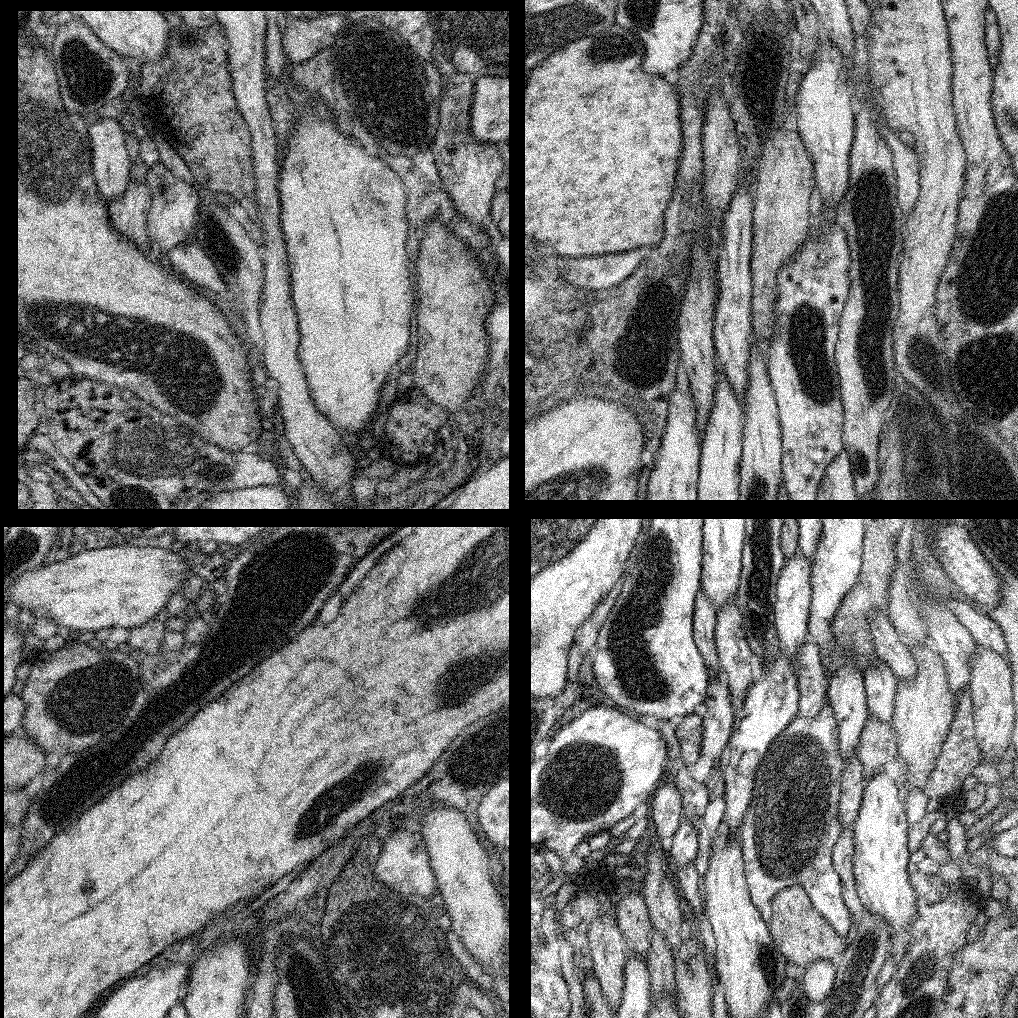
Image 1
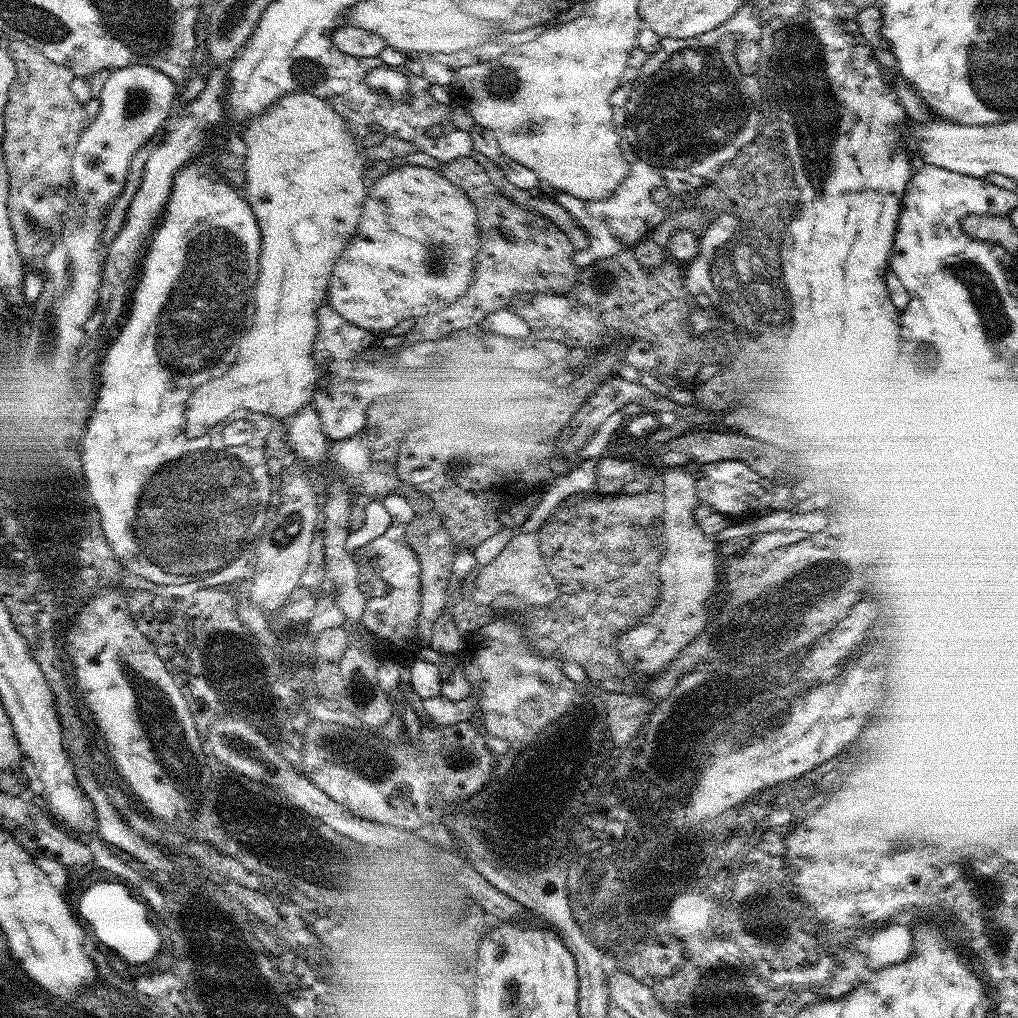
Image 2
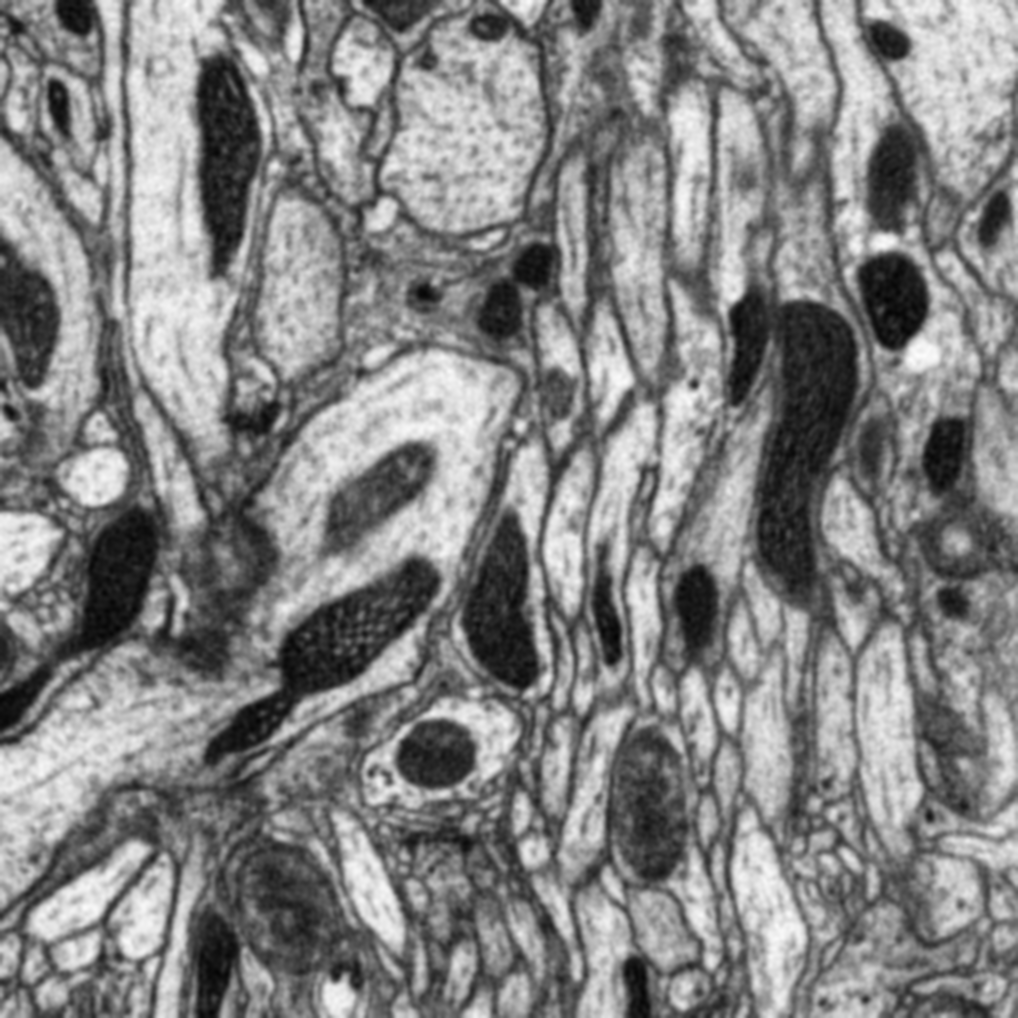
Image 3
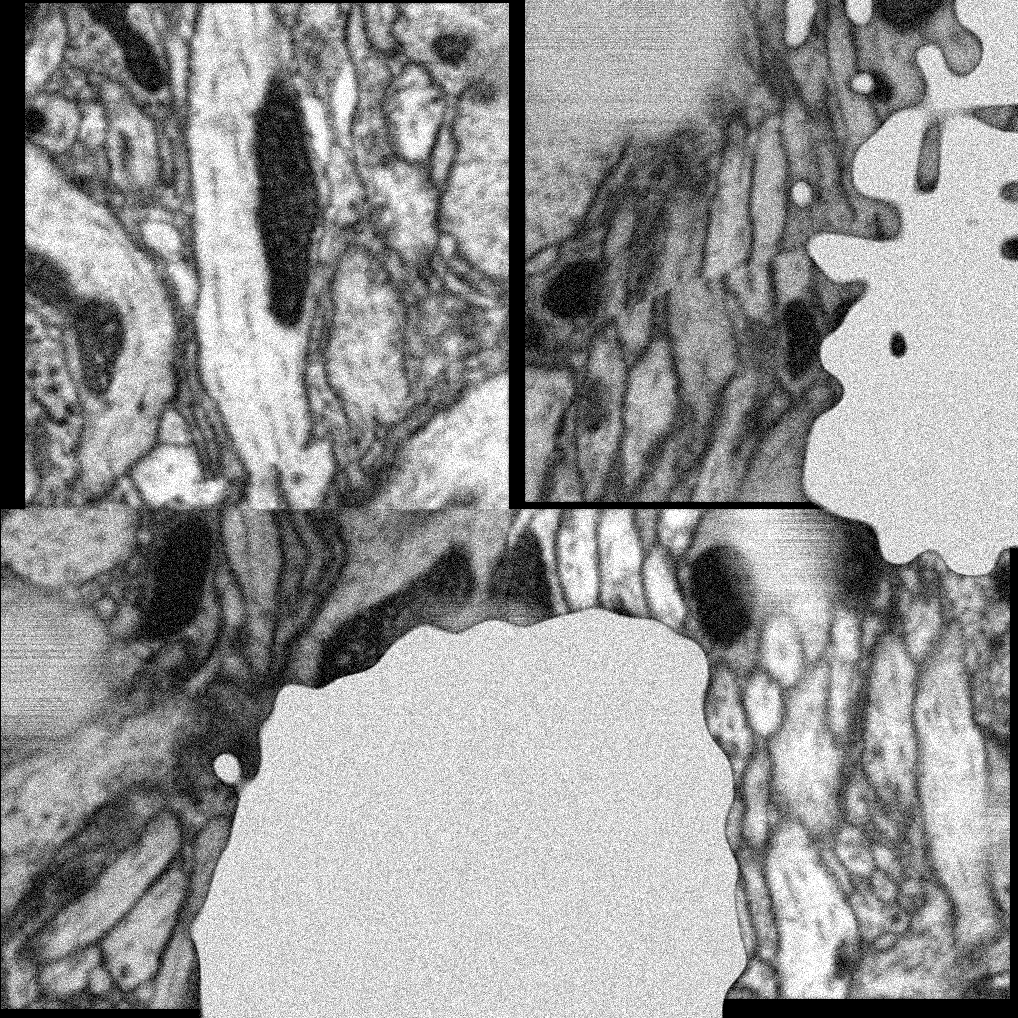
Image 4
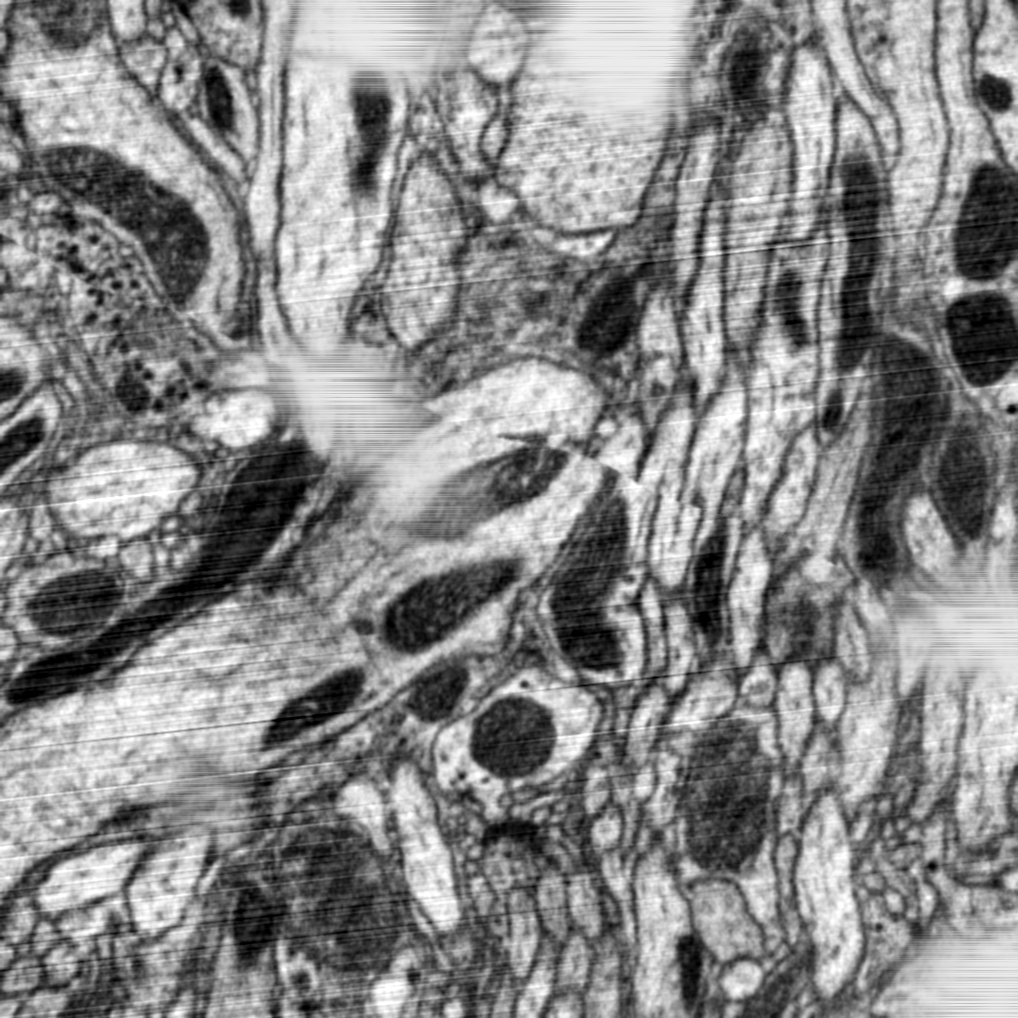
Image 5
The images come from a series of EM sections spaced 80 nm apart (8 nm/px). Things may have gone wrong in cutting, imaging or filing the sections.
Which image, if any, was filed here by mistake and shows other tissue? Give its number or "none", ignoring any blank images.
2

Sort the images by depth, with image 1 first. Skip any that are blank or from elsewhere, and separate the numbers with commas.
1, 5, 3, 4

